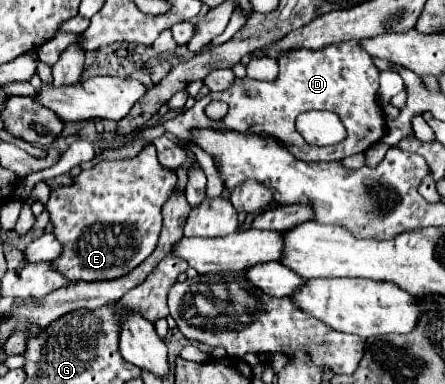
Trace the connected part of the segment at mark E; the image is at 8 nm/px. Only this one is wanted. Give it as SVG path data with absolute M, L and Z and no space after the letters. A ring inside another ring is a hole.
M147 145L137 157L127 161L101 161L89 171L81 171L71 187L61 187L51 191L45 205L49 213L49 223L53 225L53 235L59 239L63 251L53 261L53 269L65 275L69 281L109 281L119 279L141 265L157 247L161 233L161 207L175 189L177 175L163 169L157 163L155 147Z

